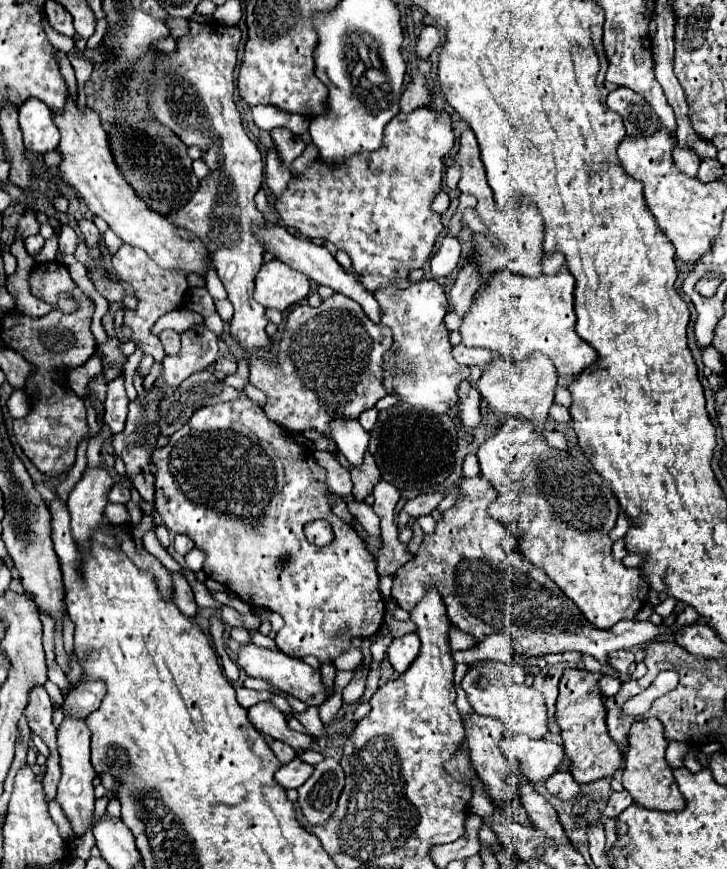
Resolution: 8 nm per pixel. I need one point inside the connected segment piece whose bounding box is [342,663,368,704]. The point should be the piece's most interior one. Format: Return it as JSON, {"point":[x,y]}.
{"point":[352,693]}

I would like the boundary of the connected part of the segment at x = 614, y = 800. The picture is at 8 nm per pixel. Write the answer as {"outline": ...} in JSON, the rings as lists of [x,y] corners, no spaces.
{"outline":[[[620,791],[620,793],[612,793],[608,799],[608,805],[604,809],[606,817],[618,817],[626,807],[630,807],[634,801],[630,797],[628,791]]]}

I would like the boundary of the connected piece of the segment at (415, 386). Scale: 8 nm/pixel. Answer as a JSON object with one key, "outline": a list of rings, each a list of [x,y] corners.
{"outline":[[[408,281],[406,289],[400,289],[396,285],[382,287],[376,293],[376,299],[384,311],[382,315],[382,325],[388,325],[394,333],[394,345],[384,357],[384,387],[390,395],[398,395],[402,401],[414,405],[414,407],[424,407],[428,411],[444,413],[454,401],[456,401],[456,391],[462,379],[468,379],[470,383],[476,383],[482,375],[478,367],[462,367],[454,357],[452,357],[452,345],[448,341],[448,329],[444,325],[444,315],[448,311],[448,301],[444,295],[444,289],[436,281]]]}

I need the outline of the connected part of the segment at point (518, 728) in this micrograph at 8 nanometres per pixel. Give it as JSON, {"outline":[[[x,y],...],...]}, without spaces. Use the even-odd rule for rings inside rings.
{"outline":[[[486,661],[482,667],[470,667],[466,677],[462,679],[462,689],[468,695],[470,705],[474,707],[474,711],[478,715],[486,715],[486,717],[494,717],[500,719],[504,723],[506,733],[514,735],[514,733],[522,733],[530,739],[542,739],[548,733],[548,715],[546,715],[546,703],[544,703],[544,695],[540,691],[536,691],[534,687],[526,687],[526,685],[516,685],[508,675],[507,668],[511,668],[510,664],[503,664],[498,661]]]}

